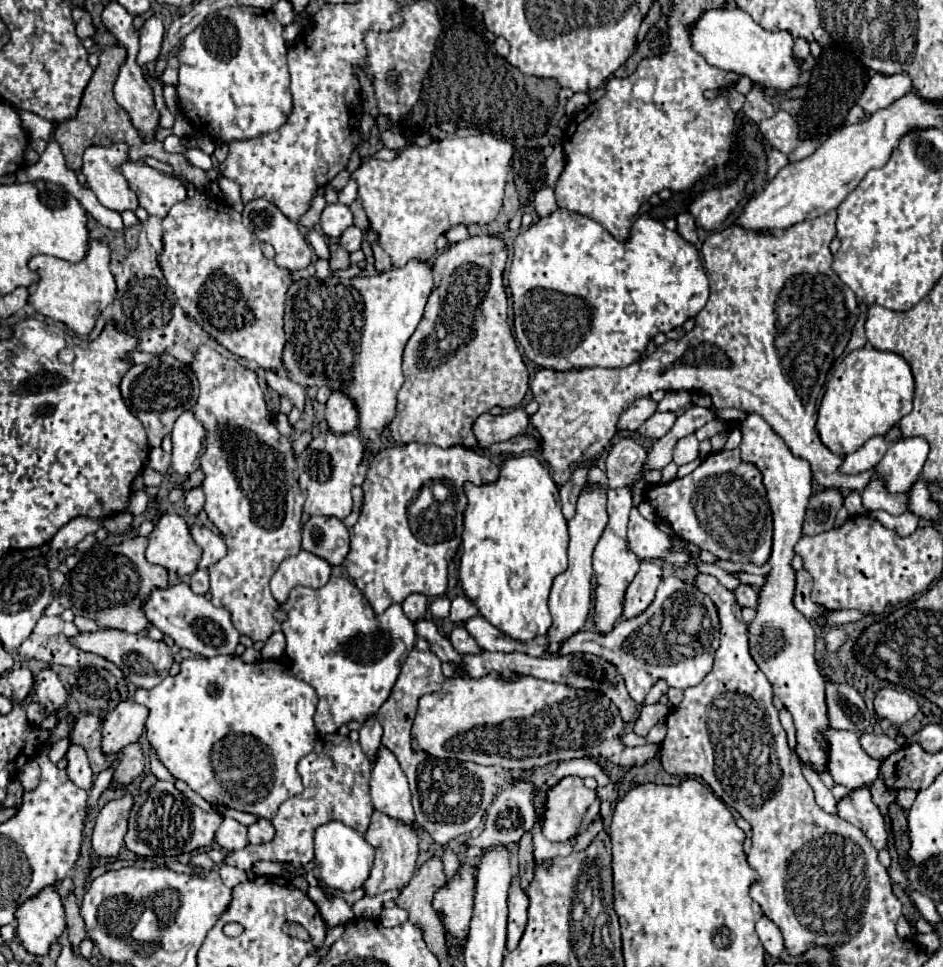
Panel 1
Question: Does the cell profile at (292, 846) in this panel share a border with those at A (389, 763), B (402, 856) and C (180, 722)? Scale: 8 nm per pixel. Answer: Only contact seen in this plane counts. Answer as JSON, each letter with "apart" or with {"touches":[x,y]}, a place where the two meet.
{"A":{"touches":[369,786]},"B":{"touches":[369,823]},"C":{"touches":[299,776]}}

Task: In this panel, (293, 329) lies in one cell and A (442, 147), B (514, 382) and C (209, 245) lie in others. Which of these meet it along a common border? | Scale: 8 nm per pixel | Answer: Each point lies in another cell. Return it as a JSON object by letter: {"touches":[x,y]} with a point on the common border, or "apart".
{"A":{"touches":[409,259]},"B":{"touches":[406,344]},"C":{"touches":[283,325]}}

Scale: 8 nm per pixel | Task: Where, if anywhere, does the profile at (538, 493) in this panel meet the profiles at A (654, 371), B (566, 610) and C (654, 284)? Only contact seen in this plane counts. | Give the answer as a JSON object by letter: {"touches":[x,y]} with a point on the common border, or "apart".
{"A":{"touches":[550,473]},"B":{"touches":[555,578]},"C":"apart"}

